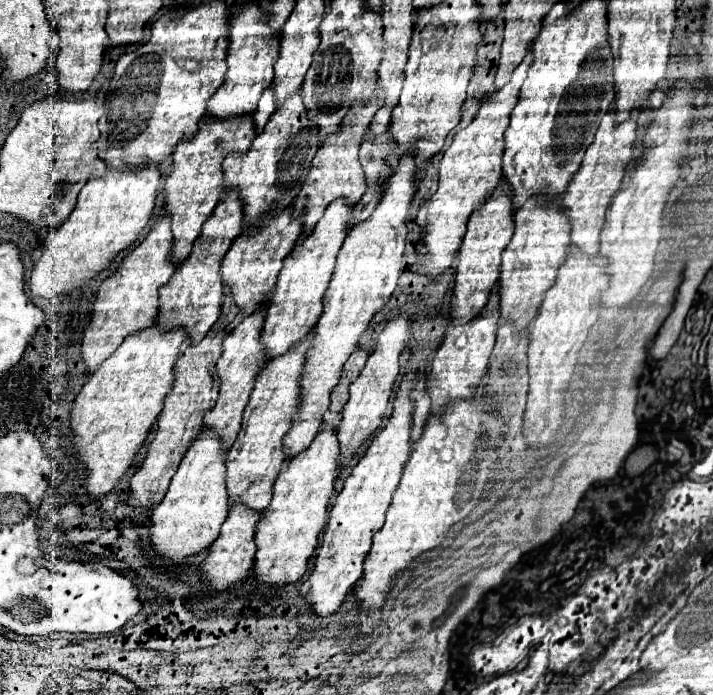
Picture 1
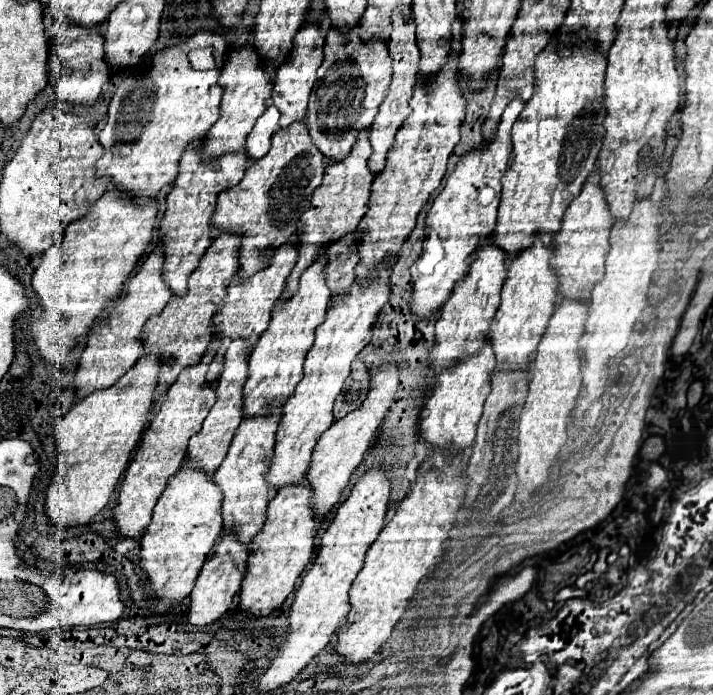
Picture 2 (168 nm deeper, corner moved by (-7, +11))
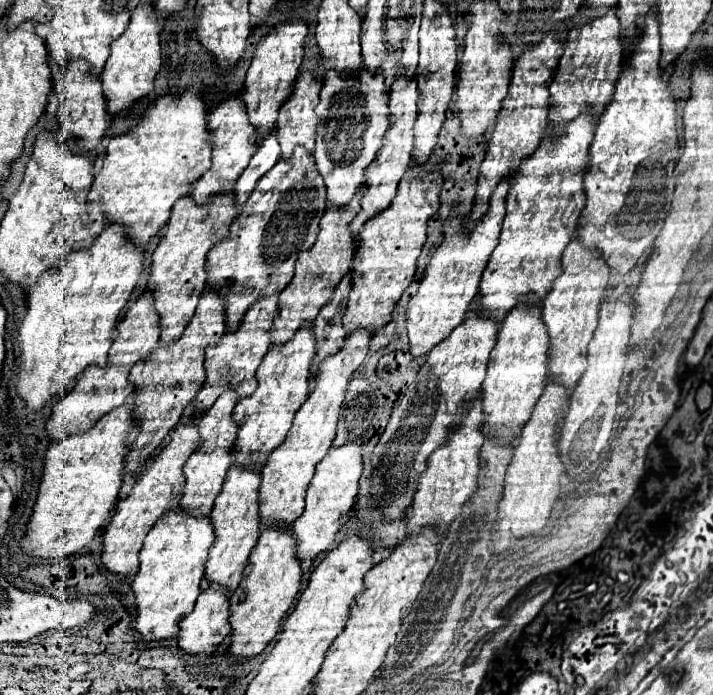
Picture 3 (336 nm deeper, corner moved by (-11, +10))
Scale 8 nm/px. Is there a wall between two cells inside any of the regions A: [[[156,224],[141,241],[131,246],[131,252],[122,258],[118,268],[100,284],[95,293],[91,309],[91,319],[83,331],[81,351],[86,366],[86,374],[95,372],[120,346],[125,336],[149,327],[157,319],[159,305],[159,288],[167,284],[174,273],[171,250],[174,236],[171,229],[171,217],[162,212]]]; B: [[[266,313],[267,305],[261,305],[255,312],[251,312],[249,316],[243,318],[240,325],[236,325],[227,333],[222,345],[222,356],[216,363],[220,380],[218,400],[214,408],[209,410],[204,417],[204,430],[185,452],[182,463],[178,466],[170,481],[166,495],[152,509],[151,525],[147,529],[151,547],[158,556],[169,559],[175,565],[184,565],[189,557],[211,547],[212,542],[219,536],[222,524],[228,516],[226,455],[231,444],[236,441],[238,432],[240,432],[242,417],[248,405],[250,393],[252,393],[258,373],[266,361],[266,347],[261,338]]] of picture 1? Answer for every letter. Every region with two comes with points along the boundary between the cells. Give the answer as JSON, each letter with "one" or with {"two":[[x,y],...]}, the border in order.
{"A":"one","B":{"two":[[204,430],[211,428],[220,437],[222,447],[226,451]]}}

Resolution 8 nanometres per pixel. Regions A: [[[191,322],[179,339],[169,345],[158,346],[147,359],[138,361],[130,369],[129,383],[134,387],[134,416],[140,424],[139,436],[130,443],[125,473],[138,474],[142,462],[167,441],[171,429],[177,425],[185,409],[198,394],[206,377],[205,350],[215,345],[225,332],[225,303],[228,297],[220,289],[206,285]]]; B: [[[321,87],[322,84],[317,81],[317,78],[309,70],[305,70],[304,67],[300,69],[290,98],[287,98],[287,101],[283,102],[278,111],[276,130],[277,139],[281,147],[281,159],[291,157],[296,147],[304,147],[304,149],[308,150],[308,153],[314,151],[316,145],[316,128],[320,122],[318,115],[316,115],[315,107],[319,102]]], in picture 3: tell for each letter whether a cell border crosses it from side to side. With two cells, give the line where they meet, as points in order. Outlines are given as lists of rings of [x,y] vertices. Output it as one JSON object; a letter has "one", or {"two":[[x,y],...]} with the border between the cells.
{"A":"one","B":"one"}

